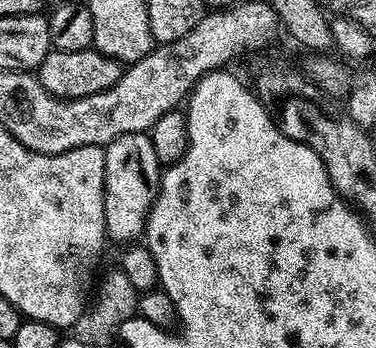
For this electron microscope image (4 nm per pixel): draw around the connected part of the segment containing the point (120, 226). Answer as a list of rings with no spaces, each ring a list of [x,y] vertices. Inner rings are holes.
[[[147,133],[118,136],[104,147],[104,159],[104,228],[111,241],[128,244],[139,239],[148,224],[148,213],[160,193],[162,164],[154,156],[154,144]]]

